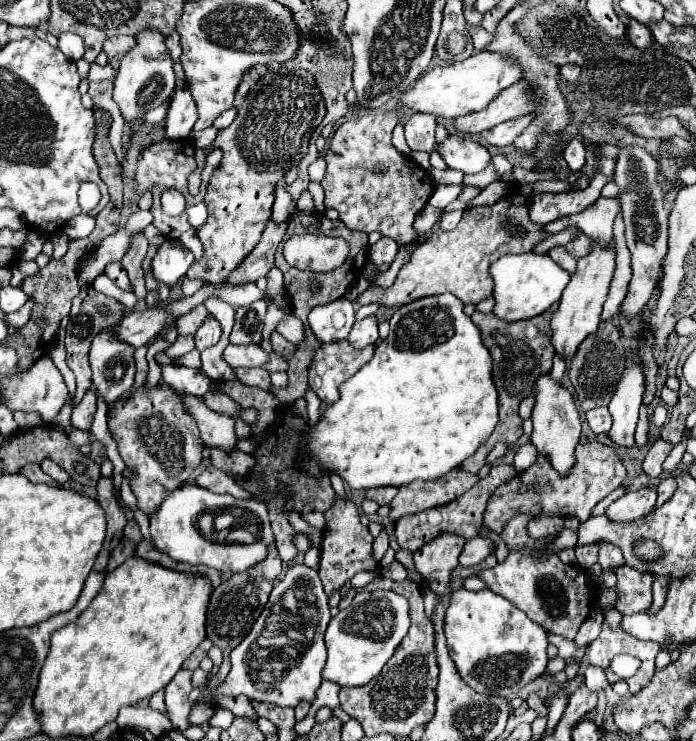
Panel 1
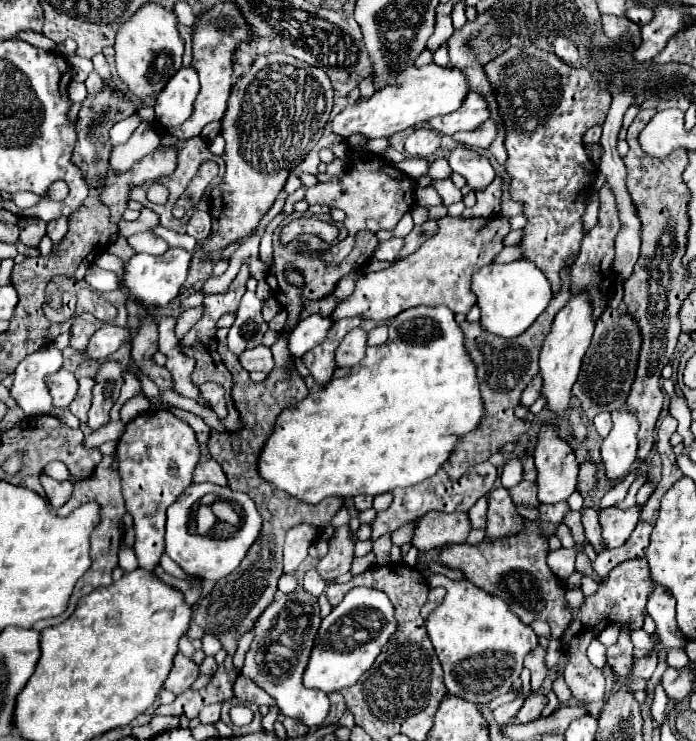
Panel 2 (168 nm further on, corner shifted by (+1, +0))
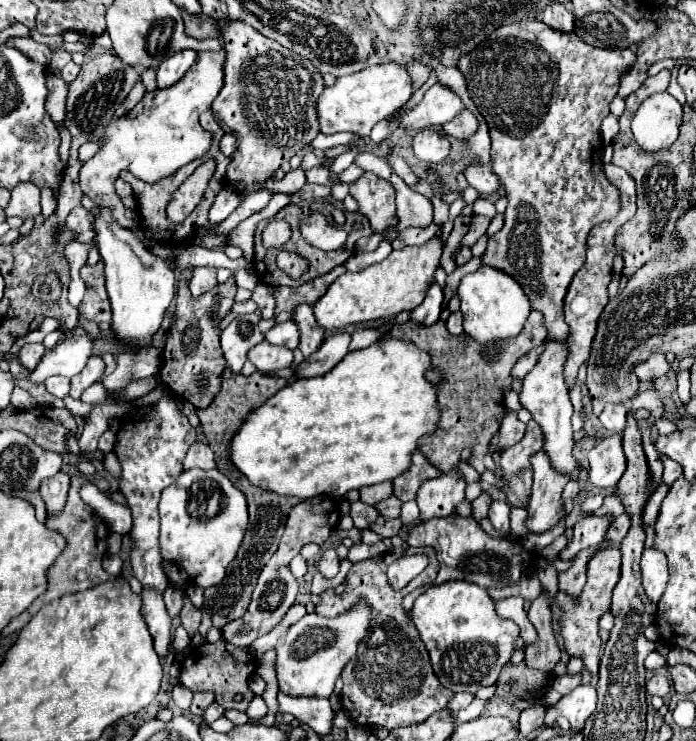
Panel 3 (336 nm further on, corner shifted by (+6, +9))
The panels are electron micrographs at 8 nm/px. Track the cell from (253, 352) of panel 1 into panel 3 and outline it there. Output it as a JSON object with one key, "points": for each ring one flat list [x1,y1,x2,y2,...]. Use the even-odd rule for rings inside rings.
{"points":[[267,340,249,350,249,360,257,366,259,372,271,372,279,368,289,368,293,362,293,352,289,348,273,346]]}

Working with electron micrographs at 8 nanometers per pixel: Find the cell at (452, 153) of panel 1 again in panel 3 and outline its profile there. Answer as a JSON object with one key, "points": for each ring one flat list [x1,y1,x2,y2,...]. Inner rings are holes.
{"points":[[471,164,465,168,465,178,467,182,477,188,481,194,485,196,491,196,491,194,497,194,499,188,501,188,501,180,499,176,491,170,489,164]]}

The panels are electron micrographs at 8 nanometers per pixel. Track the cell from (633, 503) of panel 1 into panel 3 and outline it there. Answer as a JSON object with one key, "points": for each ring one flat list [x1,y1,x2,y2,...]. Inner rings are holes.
{"points":[[587,516,583,520,579,520,575,526,573,526,573,538,571,538,571,544,567,544,565,550,561,550,559,558,561,560,573,560,581,550,585,548,593,548,597,544,601,544,607,528,611,526,611,520,601,516]]}

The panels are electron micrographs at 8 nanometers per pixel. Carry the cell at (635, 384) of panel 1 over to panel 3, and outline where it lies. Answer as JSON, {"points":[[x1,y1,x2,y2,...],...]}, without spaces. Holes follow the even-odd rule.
{"points":[[613,434,601,440,587,454,589,484,595,488,613,488,625,472,625,454,621,448,621,436]]}

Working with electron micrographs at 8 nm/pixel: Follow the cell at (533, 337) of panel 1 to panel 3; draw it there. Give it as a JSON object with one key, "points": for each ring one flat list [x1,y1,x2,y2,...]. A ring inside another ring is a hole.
{"points":[[531,312,521,334,509,340,479,344,469,336,451,336,445,328,445,322,437,322,433,326,425,324,393,324,391,330,381,338,409,340,417,348,429,352,433,372,427,372,425,378,437,386,437,404,441,410,441,418,437,422,437,430,433,436,423,436,419,444,419,452,427,456,427,460,437,466,441,472,449,472,457,466,461,450,469,448,473,452,471,464,483,472,485,468,495,470,493,458,487,454,487,446,493,434,499,430,501,420,505,416,503,396,505,390,511,388,511,368,519,356,533,350,547,336,547,328,543,324,541,312]]}

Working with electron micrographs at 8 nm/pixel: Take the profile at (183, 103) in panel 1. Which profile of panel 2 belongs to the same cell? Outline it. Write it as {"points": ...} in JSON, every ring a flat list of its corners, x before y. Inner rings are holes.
{"points":[[192,67,180,69,168,85,162,89,162,93,156,99,156,121,162,127,178,127,182,121,190,117,194,111,194,101,198,95,198,75]]}

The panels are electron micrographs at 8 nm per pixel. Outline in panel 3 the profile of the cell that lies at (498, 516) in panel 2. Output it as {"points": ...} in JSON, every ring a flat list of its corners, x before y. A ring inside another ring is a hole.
{"points":[[481,492,481,496,477,496,471,506,473,506,473,518,475,520,483,520,489,512,489,504,491,504,491,496,487,492]]}

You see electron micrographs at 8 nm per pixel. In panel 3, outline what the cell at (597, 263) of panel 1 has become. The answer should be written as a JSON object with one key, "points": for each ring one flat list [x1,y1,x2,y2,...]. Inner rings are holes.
{"points":[[547,342,545,352,541,354,539,364,523,378,523,388,519,392,519,402,525,410,531,412,533,420,541,426,543,432,543,450,549,456,551,468,559,474,575,478,581,470,581,462,577,460,573,448,573,428,571,428,571,416,573,416,573,404,569,400,569,390,565,386,563,378,563,366,567,360,569,348,567,342]]}

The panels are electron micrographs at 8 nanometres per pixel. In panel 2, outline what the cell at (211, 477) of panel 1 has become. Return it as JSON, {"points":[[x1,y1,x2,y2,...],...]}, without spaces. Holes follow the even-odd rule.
{"points":[[210,459,206,463,198,463,198,467,194,471,194,483,216,483,222,487,228,485,226,475,222,473,222,467,214,459]]}

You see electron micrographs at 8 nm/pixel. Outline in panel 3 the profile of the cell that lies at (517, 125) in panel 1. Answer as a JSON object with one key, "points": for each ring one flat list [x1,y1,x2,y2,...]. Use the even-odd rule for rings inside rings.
{"points":[[461,110,451,122,443,124,441,128,443,128,443,134,463,140,463,138,469,138,477,130,477,118,469,110]]}

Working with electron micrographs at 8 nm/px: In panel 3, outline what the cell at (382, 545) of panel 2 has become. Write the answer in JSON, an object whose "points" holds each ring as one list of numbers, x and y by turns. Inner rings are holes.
{"points":[[391,496,391,498,387,498,387,500,381,500,375,508,377,508,381,514,385,514,387,518,399,518,401,500,397,500,395,496]]}

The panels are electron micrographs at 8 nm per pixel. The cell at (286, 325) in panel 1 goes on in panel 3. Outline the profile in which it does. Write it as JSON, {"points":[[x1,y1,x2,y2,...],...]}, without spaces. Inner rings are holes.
{"points":[[257,284,257,288,251,294,251,300,259,306,261,318,269,320,273,318,273,310,275,310,275,288,269,288,269,284]]}

